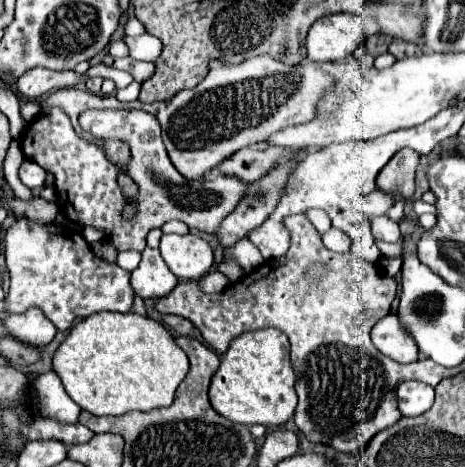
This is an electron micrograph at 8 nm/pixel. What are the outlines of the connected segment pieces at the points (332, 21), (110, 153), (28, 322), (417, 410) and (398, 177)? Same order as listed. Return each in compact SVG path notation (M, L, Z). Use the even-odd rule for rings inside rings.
M330 14L312 24L306 36L308 58L336 62L354 54L364 44L364 24L356 14Z
M107 140L107 143L102 145L104 154L108 156L108 160L112 160L114 164L124 166L130 160L130 152L128 152L128 144L118 140Z
M30 308L26 314L10 314L2 322L12 336L30 346L46 346L56 336L54 324L38 308Z
M406 380L398 386L398 410L402 416L420 416L434 404L434 388L418 382Z
M400 150L394 160L390 160L390 164L386 164L386 168L382 168L382 172L378 174L376 186L386 194L410 200L414 196L414 172L418 162L420 156L414 150Z

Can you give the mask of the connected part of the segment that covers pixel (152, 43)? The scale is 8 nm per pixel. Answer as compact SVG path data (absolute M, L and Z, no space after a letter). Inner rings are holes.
M140 34L136 38L124 38L124 42L130 48L130 58L134 60L144 60L144 62L154 62L158 60L158 54L162 54L162 42L152 36L152 34Z

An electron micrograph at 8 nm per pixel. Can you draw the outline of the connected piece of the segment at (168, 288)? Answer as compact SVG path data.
M146 248L142 252L140 266L132 272L130 284L132 284L132 290L140 298L144 298L144 300L154 298L156 300L156 298L168 296L174 290L174 286L178 284L178 278L166 268L158 250Z

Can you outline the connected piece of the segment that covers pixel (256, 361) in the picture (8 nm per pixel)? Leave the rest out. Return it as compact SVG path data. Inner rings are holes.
M276 328L252 330L234 338L228 352L220 356L220 368L212 378L210 404L220 416L238 424L286 424L298 404L288 338Z

